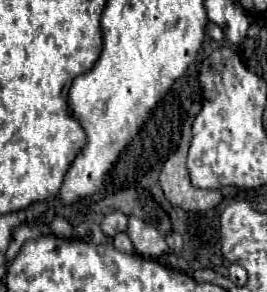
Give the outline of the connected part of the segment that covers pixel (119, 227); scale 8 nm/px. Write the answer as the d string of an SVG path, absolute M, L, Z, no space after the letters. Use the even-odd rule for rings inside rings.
M111 211L109 215L103 217L101 229L103 229L103 233L105 233L107 237L113 237L115 233L125 231L125 229L127 229L127 215L121 213L121 211Z

